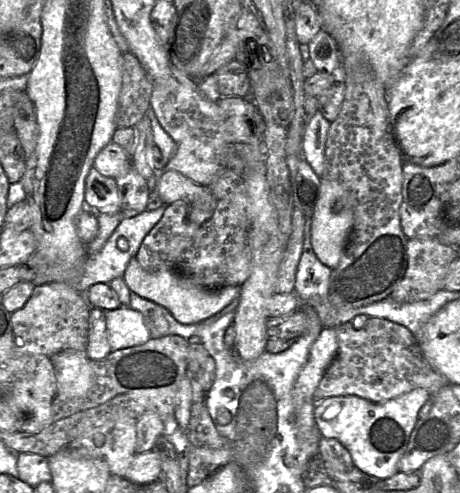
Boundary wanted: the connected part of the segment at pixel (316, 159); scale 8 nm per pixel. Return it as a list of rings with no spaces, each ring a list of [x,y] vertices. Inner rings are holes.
[[[318,110],[309,120],[303,138],[302,157],[320,179],[324,171],[325,144],[330,126],[331,123]]]

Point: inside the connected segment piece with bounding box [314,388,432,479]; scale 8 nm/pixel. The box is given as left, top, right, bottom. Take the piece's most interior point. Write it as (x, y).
(376, 434)

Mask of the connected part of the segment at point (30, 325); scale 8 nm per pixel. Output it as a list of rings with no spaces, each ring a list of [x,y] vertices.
[[[49,282],[34,287],[26,304],[10,313],[14,341],[19,350],[29,354],[52,356],[63,350],[75,350],[86,353],[89,335],[90,306],[83,293],[78,292],[72,284]]]

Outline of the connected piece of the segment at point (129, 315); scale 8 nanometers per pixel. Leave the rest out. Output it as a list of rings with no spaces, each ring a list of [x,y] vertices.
[[[129,306],[105,310],[105,319],[111,350],[141,345],[151,339],[143,315]]]

